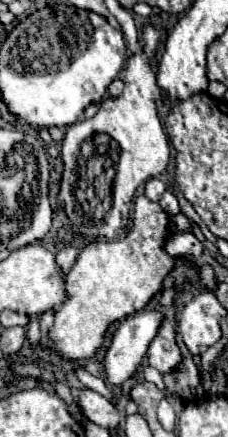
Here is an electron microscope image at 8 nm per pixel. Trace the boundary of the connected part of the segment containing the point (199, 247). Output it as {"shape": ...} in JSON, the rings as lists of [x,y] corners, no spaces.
{"shape":[[[177,233],[169,239],[165,251],[169,251],[171,257],[177,255],[189,255],[189,257],[201,257],[205,253],[203,243],[193,235],[193,233]]]}

